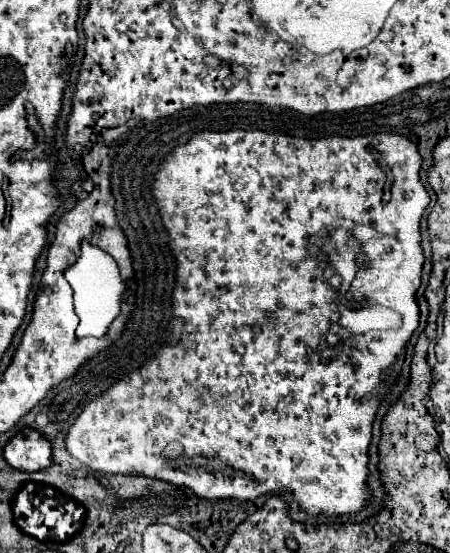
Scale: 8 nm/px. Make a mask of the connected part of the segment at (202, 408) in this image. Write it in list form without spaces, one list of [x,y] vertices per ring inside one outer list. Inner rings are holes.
[[[231,129],[231,131],[201,131],[201,133],[195,133],[193,137],[191,137],[191,141],[187,141],[185,145],[179,145],[179,147],[175,147],[171,153],[167,153],[165,157],[163,157],[163,161],[161,161],[161,167],[155,171],[155,175],[153,175],[153,183],[151,183],[151,195],[153,195],[153,199],[155,199],[155,203],[157,203],[157,207],[159,207],[159,215],[161,215],[161,223],[163,223],[163,227],[165,227],[165,233],[169,235],[169,241],[167,241],[167,245],[169,245],[169,249],[171,249],[171,253],[173,253],[173,257],[175,257],[175,261],[177,261],[177,277],[175,277],[175,291],[173,291],[173,303],[171,303],[171,309],[173,309],[173,315],[177,315],[177,317],[181,317],[183,319],[183,335],[181,335],[181,341],[179,341],[179,345],[173,345],[173,347],[161,347],[157,353],[155,353],[155,357],[153,359],[149,359],[145,365],[141,365],[141,369],[137,369],[137,371],[131,371],[131,373],[127,373],[127,375],[123,375],[121,379],[117,379],[109,389],[105,389],[101,395],[97,395],[95,399],[91,399],[89,403],[85,403],[85,407],[83,407],[83,411],[79,413],[79,417],[75,419],[75,423],[69,427],[69,431],[67,431],[67,435],[65,435],[65,447],[67,447],[67,451],[71,453],[71,457],[75,457],[75,459],[79,459],[83,465],[87,465],[91,471],[97,471],[97,473],[113,473],[113,475],[141,475],[141,477],[151,477],[151,479],[161,479],[161,481],[167,481],[167,483],[171,483],[171,485],[177,485],[177,487],[189,487],[199,499],[205,499],[205,501],[209,501],[209,503],[217,503],[217,501],[225,501],[225,499],[233,499],[233,501],[253,501],[253,499],[257,499],[261,493],[271,493],[271,491],[275,491],[275,487],[279,489],[279,487],[283,487],[283,489],[289,489],[291,493],[293,493],[293,497],[295,497],[295,501],[297,501],[297,505],[299,505],[299,509],[301,511],[305,511],[307,515],[313,515],[313,517],[319,517],[319,515],[327,515],[327,517],[337,517],[337,515],[355,515],[355,513],[359,513],[369,501],[371,501],[371,491],[369,491],[369,487],[367,487],[367,475],[369,475],[369,469],[367,469],[367,463],[369,463],[369,443],[371,443],[372,438],[372,427],[373,422],[379,408],[380,400],[378,398],[372,398],[370,400],[366,400],[365,396],[370,394],[373,389],[380,388],[383,383],[381,380],[381,376],[385,369],[388,369],[392,364],[395,363],[397,355],[402,353],[405,350],[405,345],[411,337],[407,337],[407,335],[411,335],[415,329],[417,329],[417,325],[419,325],[419,305],[417,305],[417,297],[415,297],[415,293],[417,293],[417,289],[419,289],[419,285],[421,285],[421,269],[423,269],[423,261],[425,261],[425,257],[423,257],[423,249],[421,249],[421,231],[419,231],[419,221],[421,221],[421,215],[423,215],[423,209],[429,205],[429,193],[425,191],[425,187],[421,185],[421,179],[419,179],[419,169],[421,169],[421,163],[423,163],[423,157],[419,155],[419,151],[417,151],[417,145],[413,143],[413,141],[409,141],[407,137],[403,137],[403,135],[397,135],[397,133],[377,133],[377,135],[363,135],[363,137],[323,137],[323,139],[301,139],[301,137],[291,137],[291,135],[283,135],[283,133],[267,133],[267,131],[243,131],[243,129]],[[333,221],[335,221],[335,227],[339,225],[339,231],[341,231],[341,241],[339,243],[311,243],[311,247],[307,247],[307,243],[311,241],[311,237],[313,235],[317,235],[321,229],[327,229],[327,227],[331,227],[333,225]],[[353,225],[369,225],[369,227],[373,227],[373,229],[377,229],[383,237],[377,237],[377,239],[371,239],[371,241],[367,241],[365,245],[357,245],[359,247],[359,255],[363,255],[363,259],[365,259],[365,263],[361,265],[361,269],[357,271],[357,275],[355,275],[355,279],[353,279],[353,287],[355,287],[355,297],[353,299],[307,299],[309,297],[309,285],[305,285],[305,281],[309,281],[309,279],[303,279],[305,277],[305,255],[333,255],[333,247],[351,247],[353,245]],[[303,247],[307,247],[307,251],[305,251],[305,255],[299,255],[297,259],[289,259],[291,255],[295,255],[295,251],[303,251]],[[275,257],[279,259],[277,263],[279,263],[279,271],[285,275],[285,279],[289,279],[289,281],[281,281],[281,273],[279,273],[279,281],[275,281]],[[245,287],[251,287],[251,291],[253,293],[257,293],[261,299],[265,299],[265,303],[263,303],[263,311],[269,311],[269,313],[273,313],[275,315],[275,323],[279,325],[279,333],[285,337],[283,339],[283,347],[287,347],[289,349],[289,353],[291,355],[301,355],[301,353],[305,353],[303,357],[285,357],[283,353],[281,353],[281,337],[279,337],[279,333],[277,333],[277,329],[275,329],[275,325],[271,325],[271,323],[261,323],[261,333],[255,333],[253,331],[253,315],[247,315],[245,313],[245,299],[243,299],[243,293],[245,293]],[[339,303],[343,303],[343,305],[347,305],[349,309],[355,309],[355,307],[363,307],[363,305],[387,305],[387,307],[391,307],[391,309],[395,309],[397,313],[401,313],[401,317],[403,317],[403,323],[401,323],[401,327],[399,329],[391,329],[391,330],[376,330],[367,333],[367,335],[357,335],[357,337],[353,337],[353,339],[349,339],[345,345],[343,345],[343,351],[339,353],[339,357],[337,359],[331,359],[331,351],[319,351],[319,345],[321,345],[321,335],[327,335],[327,331],[331,329],[331,325],[333,323],[339,323]],[[195,457],[199,457],[199,459],[207,459],[209,463],[209,467],[213,467],[213,461],[219,461],[221,465],[221,469],[225,471],[229,471],[229,475],[223,475],[223,473],[209,473],[209,469],[207,467],[185,467],[183,465],[183,461],[185,459],[195,459]]]

